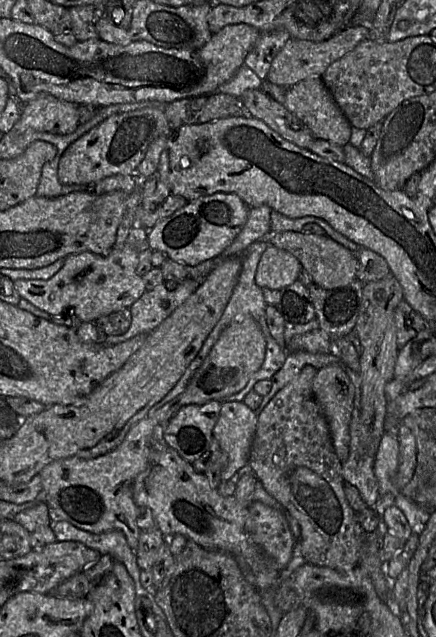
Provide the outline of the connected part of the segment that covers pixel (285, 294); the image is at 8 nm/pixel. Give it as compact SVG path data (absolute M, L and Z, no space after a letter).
M297 280L280 290L280 302L275 307L286 322L304 324L315 318L308 289Z

